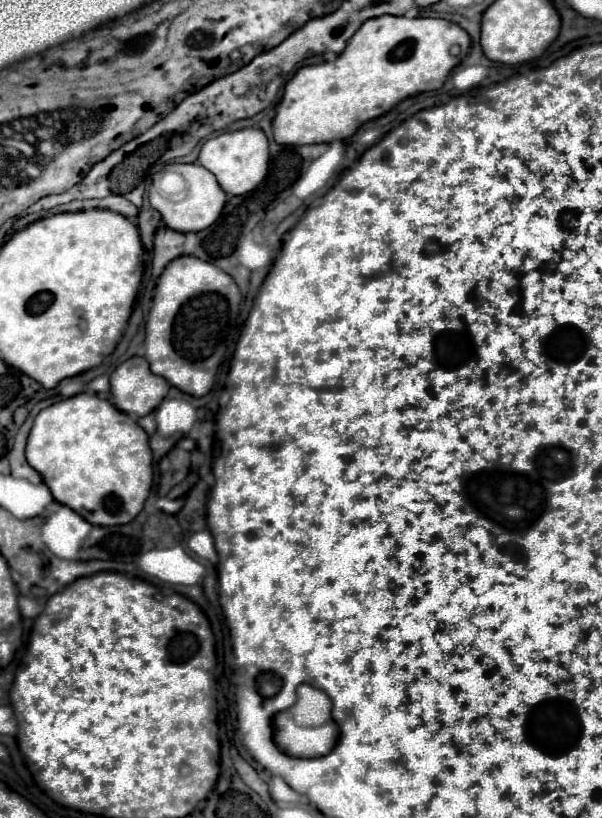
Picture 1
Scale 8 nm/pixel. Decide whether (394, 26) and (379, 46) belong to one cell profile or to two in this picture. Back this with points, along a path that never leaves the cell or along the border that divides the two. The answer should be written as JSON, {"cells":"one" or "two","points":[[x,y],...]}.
{"cells":"one","points":[[388,37]]}

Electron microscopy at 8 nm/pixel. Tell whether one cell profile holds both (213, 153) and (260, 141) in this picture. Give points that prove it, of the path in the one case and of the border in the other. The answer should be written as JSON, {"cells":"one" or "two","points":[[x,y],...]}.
{"cells":"one","points":[[225,158]]}

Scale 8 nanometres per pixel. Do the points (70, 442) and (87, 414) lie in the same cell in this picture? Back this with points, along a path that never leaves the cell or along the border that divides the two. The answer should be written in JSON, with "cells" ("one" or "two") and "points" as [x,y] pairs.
{"cells":"one","points":[[74,427]]}

